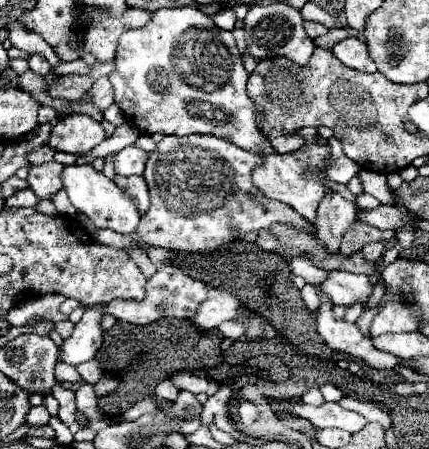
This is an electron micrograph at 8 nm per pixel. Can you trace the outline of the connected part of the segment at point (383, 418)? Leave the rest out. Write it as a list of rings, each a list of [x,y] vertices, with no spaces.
[[[345,396],[345,398],[341,398],[341,400],[339,400],[339,404],[341,404],[345,409],[361,414],[369,422],[371,422],[372,419],[380,421],[380,424],[384,425],[385,430],[391,425],[390,417],[381,409],[375,407],[372,402],[363,402],[362,400],[356,400],[349,396]]]

